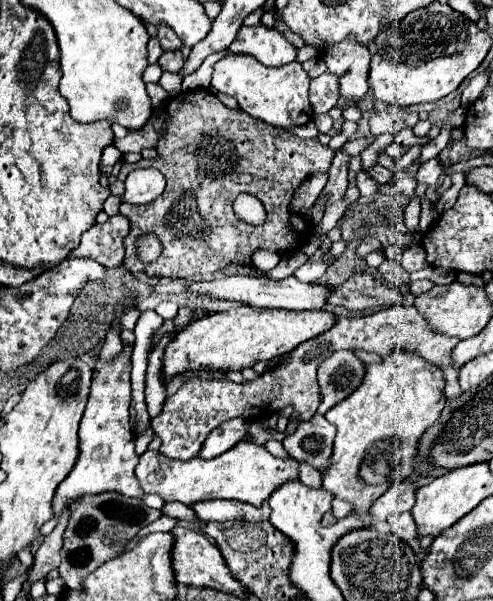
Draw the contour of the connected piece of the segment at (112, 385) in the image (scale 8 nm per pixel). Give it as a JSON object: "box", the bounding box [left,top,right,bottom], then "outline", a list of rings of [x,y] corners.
{"box":[55,344,164,518],"outline":[[[123,344],[123,350],[117,354],[115,360],[105,362],[97,358],[93,368],[93,382],[89,400],[81,418],[79,426],[79,460],[67,480],[59,486],[57,504],[55,504],[55,518],[67,504],[67,500],[85,496],[85,494],[99,494],[99,492],[119,492],[129,497],[141,498],[146,506],[161,510],[164,502],[160,496],[143,495],[139,480],[135,478],[135,464],[139,456],[135,454],[135,436],[129,426],[129,402],[131,402],[131,344]]]}

